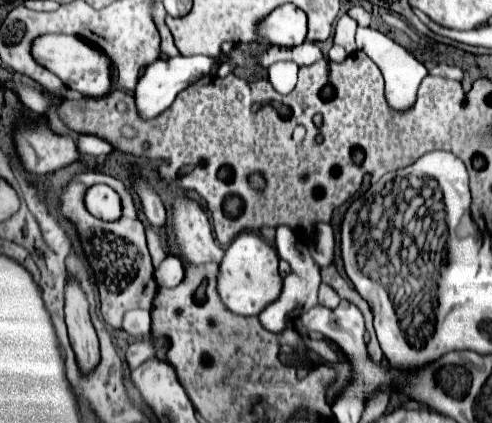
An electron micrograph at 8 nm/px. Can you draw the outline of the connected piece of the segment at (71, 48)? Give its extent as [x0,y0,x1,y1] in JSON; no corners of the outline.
[30,33,112,97]

